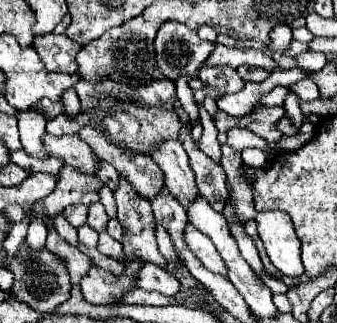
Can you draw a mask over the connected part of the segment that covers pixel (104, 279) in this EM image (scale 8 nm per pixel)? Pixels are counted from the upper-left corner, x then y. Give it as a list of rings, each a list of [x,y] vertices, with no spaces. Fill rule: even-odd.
[[[139,263],[133,265],[125,265],[125,271],[121,277],[99,269],[99,267],[91,267],[89,273],[85,277],[81,277],[81,293],[85,297],[87,303],[93,305],[109,305],[115,299],[119,299],[123,293],[135,289],[133,285],[133,277],[137,275]]]

